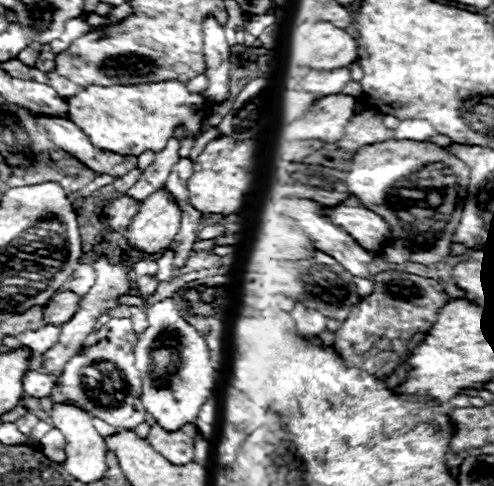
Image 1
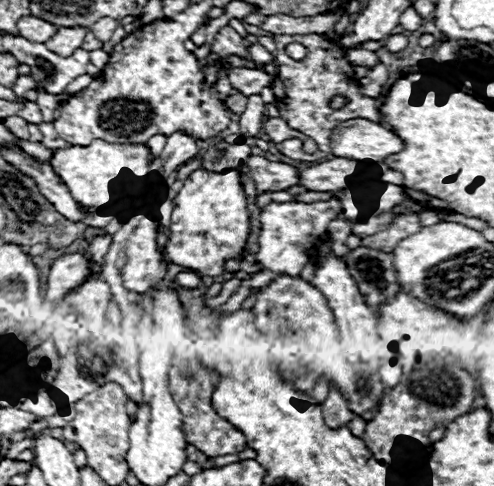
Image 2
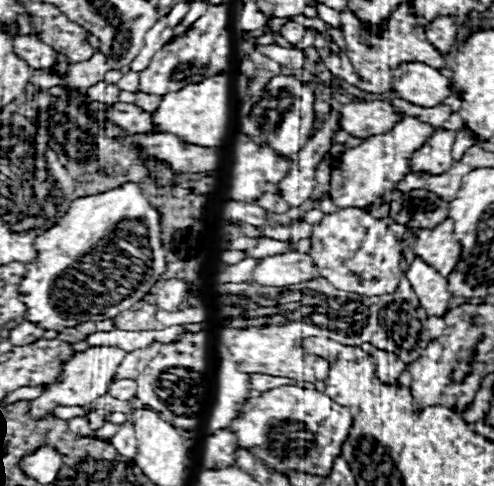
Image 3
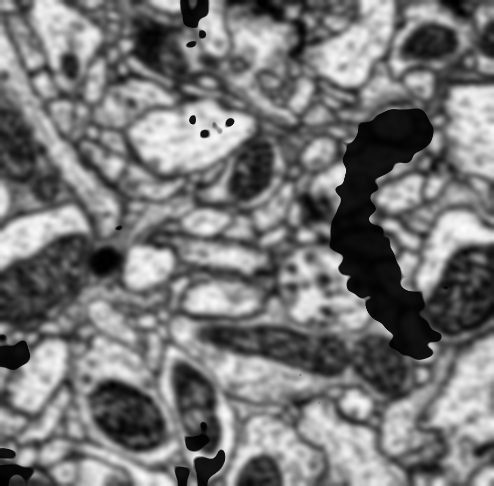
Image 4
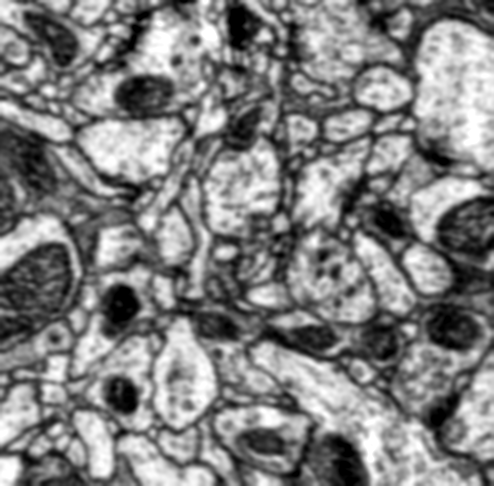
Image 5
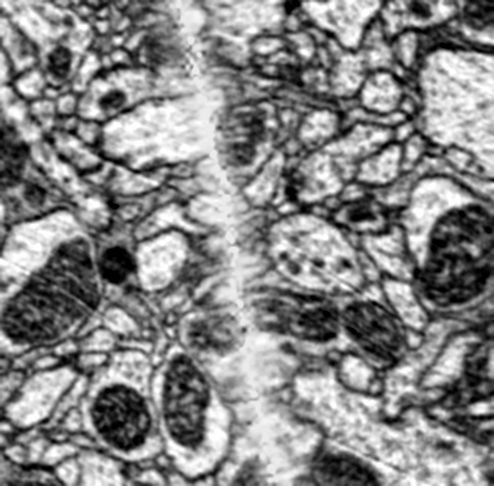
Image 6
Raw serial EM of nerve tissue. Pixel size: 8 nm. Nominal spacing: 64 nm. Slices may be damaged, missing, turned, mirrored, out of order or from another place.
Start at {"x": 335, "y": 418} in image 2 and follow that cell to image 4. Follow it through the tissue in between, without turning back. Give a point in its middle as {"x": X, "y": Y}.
{"x": 357, "y": 405}

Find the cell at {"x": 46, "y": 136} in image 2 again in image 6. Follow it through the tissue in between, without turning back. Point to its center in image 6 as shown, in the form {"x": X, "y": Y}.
{"x": 88, "y": 131}

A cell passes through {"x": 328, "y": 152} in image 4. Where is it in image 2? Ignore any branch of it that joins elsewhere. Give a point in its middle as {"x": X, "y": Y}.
{"x": 328, "y": 177}

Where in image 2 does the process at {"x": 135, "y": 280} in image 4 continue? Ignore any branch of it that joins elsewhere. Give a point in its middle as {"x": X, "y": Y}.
{"x": 143, "y": 268}

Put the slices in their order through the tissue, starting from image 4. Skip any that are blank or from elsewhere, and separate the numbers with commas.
4, 6, 3, 1, 5, 2

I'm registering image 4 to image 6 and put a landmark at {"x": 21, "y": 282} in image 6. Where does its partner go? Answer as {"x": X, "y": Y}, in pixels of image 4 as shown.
{"x": 0, "y": 269}

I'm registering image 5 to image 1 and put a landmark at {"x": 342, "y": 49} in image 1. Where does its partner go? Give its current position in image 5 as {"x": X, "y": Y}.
{"x": 398, "y": 94}

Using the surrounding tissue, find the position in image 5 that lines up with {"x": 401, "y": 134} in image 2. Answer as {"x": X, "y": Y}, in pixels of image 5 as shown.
{"x": 421, "y": 78}

